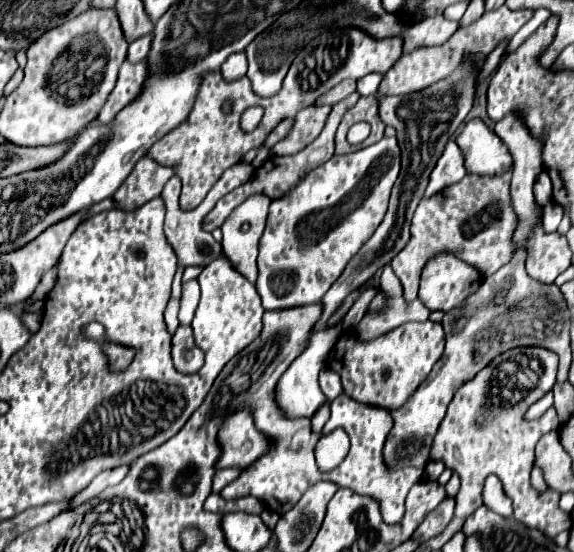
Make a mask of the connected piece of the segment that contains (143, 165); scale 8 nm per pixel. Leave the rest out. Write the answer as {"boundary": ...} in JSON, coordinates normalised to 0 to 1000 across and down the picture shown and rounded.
{"boundary":[[[249,283],[226,312],[223,326],[206,341],[202,355],[195,355],[206,380],[230,384],[247,370],[275,359],[286,333],[303,319],[303,304],[282,301],[258,283]]]}

